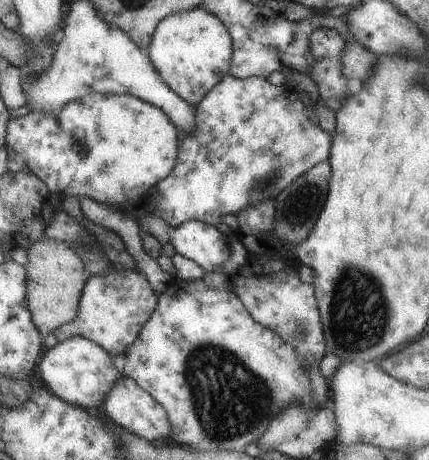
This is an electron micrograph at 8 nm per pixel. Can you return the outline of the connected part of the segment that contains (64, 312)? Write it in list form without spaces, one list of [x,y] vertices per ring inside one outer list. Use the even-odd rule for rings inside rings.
[[[43,237],[28,247],[28,261],[24,266],[26,304],[32,322],[45,337],[76,317],[79,298],[88,276],[87,269],[79,254],[67,242]]]

